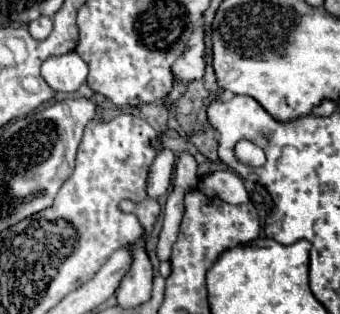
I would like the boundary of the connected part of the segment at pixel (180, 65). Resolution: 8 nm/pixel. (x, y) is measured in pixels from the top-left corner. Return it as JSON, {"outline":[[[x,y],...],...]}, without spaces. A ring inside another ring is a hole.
{"outline":[[[197,27],[197,31],[191,35],[185,53],[177,59],[173,65],[173,73],[179,81],[191,83],[195,79],[201,79],[205,75],[205,33],[203,27]],[[191,45],[195,49],[191,49]]]}

